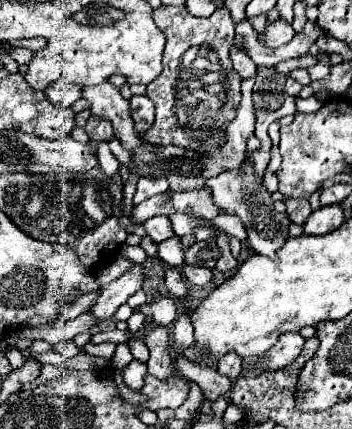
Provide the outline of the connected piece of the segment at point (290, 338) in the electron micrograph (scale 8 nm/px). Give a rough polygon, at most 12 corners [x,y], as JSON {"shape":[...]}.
{"shape":[[283,333],[259,359],[261,371],[279,371],[303,351],[301,333]]}

